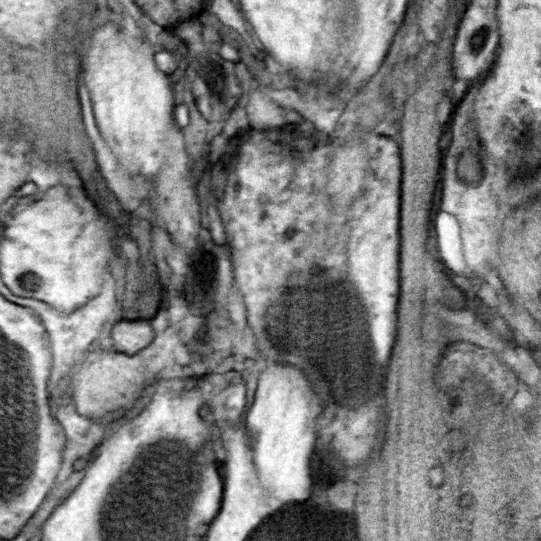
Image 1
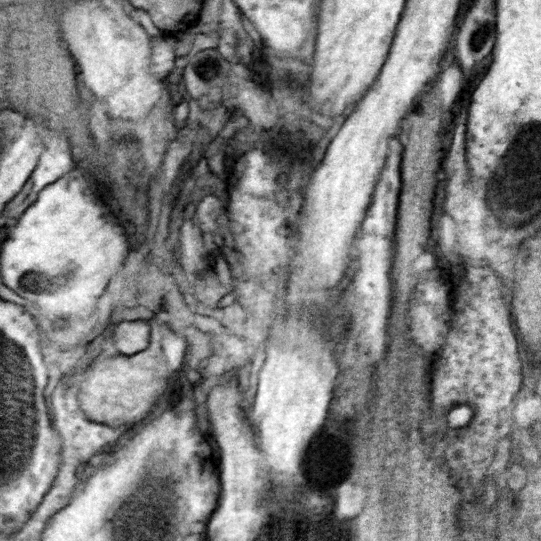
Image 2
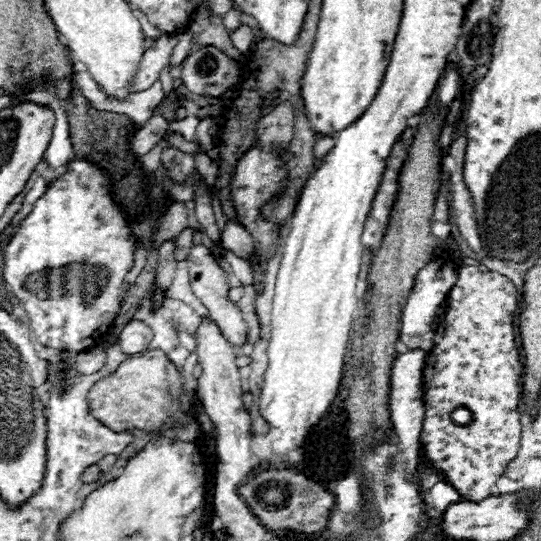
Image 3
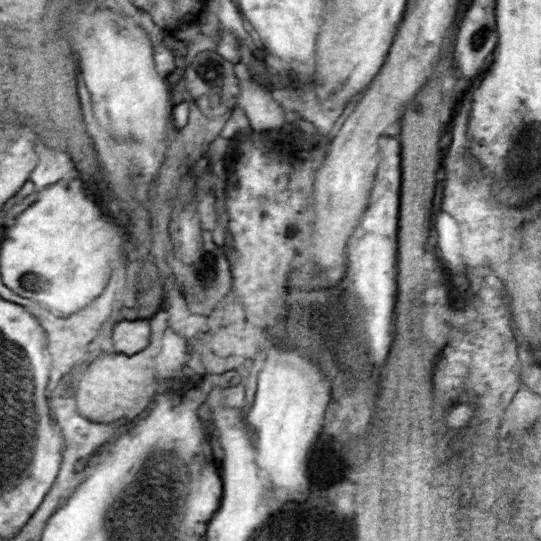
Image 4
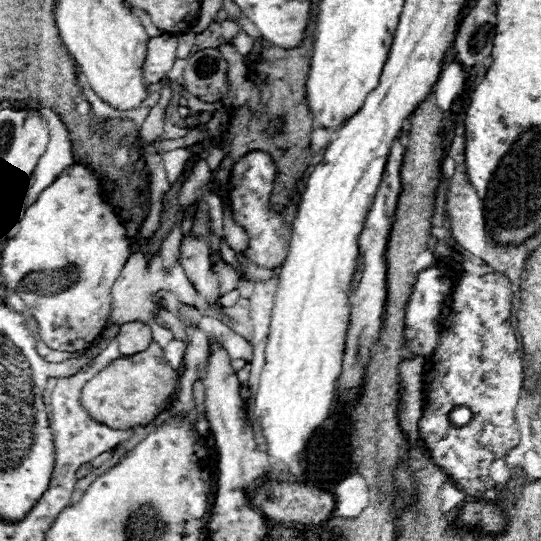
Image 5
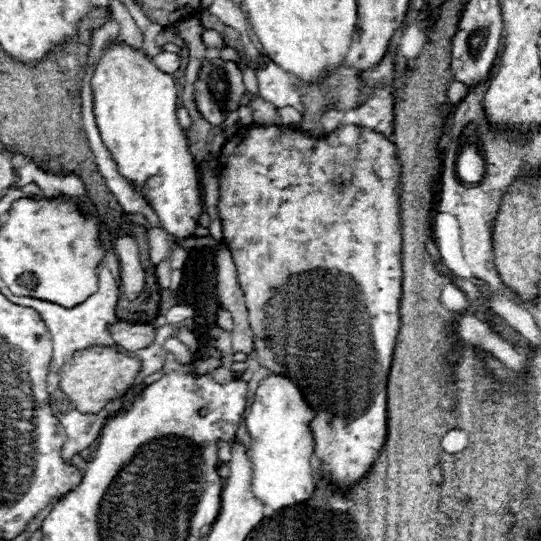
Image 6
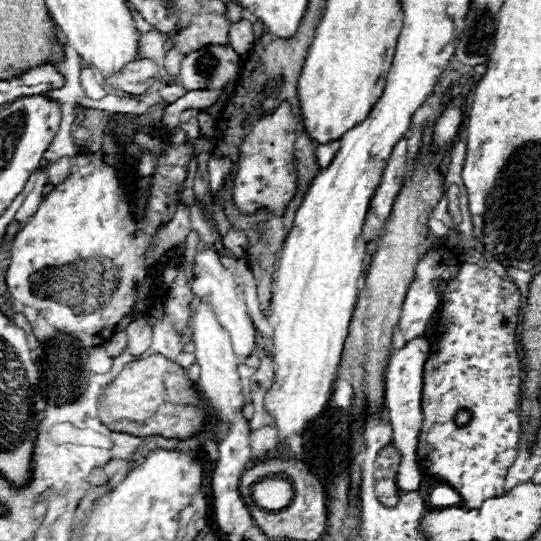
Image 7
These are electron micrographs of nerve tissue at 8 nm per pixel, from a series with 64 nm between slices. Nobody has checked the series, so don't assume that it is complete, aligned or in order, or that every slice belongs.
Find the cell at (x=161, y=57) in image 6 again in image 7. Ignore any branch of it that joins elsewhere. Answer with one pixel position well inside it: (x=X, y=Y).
(x=138, y=77)

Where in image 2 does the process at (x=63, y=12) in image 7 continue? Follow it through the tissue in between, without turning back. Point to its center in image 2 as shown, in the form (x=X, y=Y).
(x=114, y=55)

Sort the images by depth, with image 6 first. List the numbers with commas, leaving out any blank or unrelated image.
6, 1, 4, 2, 5, 3, 7

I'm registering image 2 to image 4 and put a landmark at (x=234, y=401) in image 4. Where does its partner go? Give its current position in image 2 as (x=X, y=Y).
(x=234, y=401)

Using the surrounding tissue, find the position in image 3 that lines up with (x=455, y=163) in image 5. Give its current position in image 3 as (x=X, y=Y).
(x=455, y=163)

